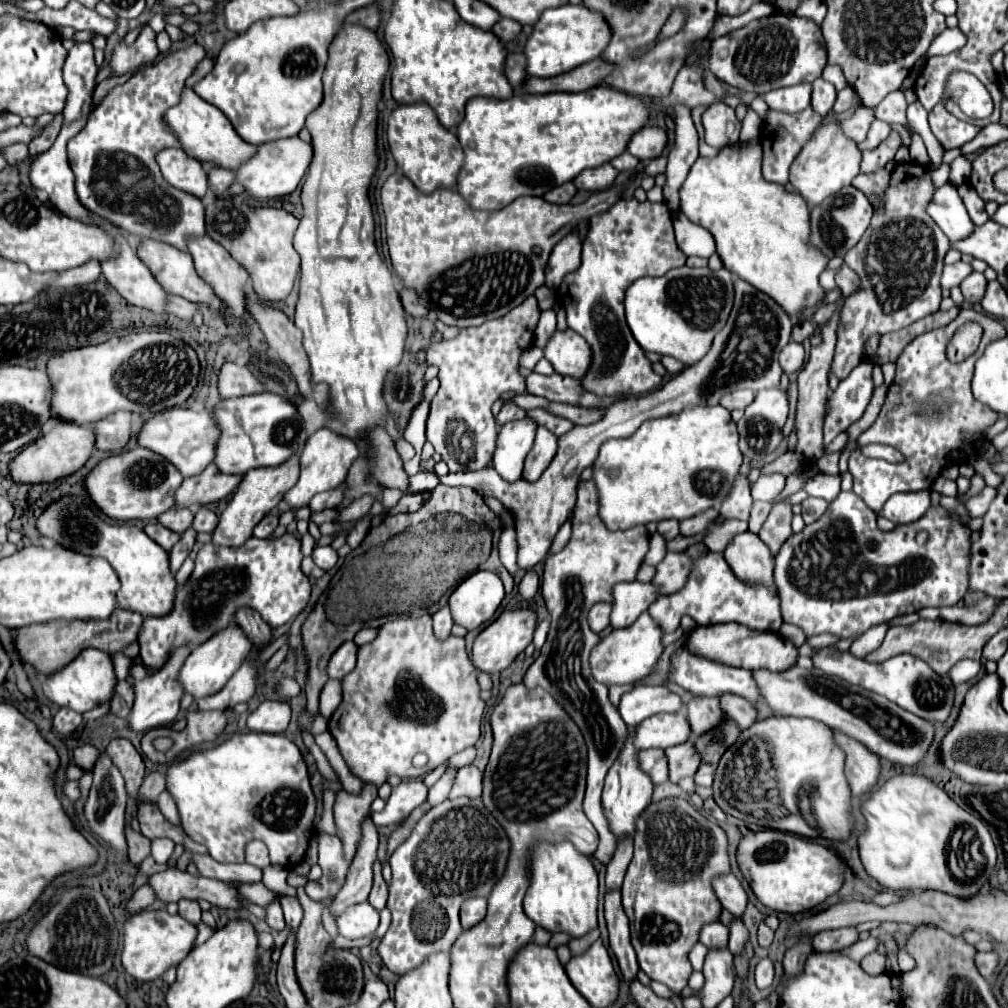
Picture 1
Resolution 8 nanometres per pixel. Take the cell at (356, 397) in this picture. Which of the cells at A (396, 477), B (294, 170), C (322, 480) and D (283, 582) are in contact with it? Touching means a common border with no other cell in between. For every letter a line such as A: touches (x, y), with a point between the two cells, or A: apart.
A: touches (375, 453)
B: touches (309, 163)
C: touches (352, 441)
D: apart

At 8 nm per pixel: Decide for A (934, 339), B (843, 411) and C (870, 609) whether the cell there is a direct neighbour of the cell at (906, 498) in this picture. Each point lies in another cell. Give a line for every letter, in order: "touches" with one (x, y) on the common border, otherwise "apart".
A: touches (900, 492)
B: apart
C: touches (916, 520)

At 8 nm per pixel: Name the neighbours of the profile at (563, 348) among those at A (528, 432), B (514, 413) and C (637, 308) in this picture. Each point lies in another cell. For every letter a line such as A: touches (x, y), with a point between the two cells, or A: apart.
A: apart
B: apart
C: apart

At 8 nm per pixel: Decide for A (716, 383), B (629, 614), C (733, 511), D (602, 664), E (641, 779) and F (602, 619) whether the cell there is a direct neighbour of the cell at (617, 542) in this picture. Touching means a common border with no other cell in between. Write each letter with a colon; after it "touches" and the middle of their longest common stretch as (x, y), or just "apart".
A: touches (576, 498)
B: touches (617, 583)
C: apart
D: touches (591, 669)
E: touches (602, 790)
F: touches (587, 616)

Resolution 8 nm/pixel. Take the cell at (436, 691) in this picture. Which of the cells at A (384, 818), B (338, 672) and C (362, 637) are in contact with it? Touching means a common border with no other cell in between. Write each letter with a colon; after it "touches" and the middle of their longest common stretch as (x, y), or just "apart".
A: touches (411, 778)
B: touches (354, 666)
C: touches (371, 641)

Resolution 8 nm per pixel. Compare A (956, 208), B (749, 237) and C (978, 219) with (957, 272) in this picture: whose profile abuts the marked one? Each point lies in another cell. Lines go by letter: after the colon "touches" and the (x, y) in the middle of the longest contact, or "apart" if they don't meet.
A: apart
B: apart
C: apart

